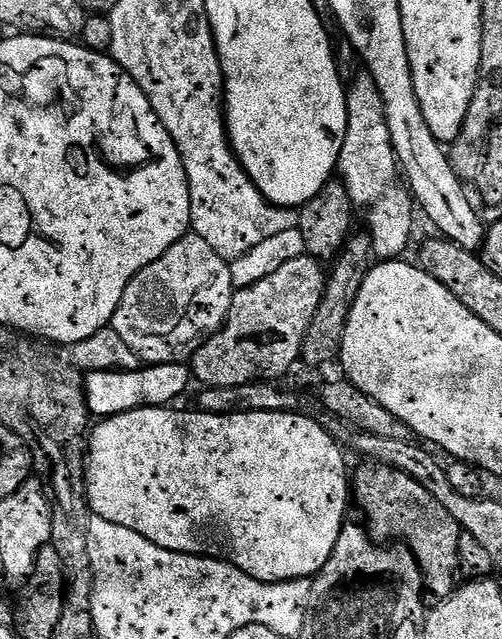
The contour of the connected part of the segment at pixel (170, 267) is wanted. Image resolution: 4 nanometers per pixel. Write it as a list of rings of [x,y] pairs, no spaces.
[[[188,234],[169,246],[169,250],[165,250],[165,254],[157,258],[157,262],[145,266],[145,270],[131,279],[110,327],[121,334],[123,341],[129,345],[129,350],[136,352],[144,365],[183,362],[194,356],[196,350],[227,321],[235,291],[230,263],[220,258],[217,250],[213,250],[213,246],[205,242],[205,238]]]

